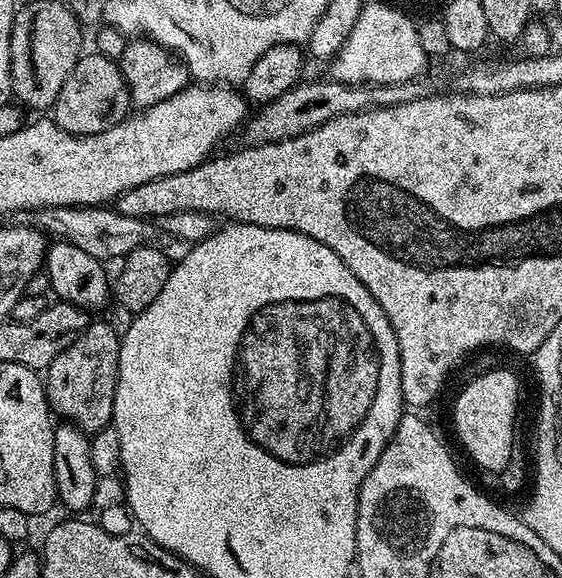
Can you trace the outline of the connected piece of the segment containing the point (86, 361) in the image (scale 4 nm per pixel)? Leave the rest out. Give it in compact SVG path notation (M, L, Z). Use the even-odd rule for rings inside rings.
M92 321L49 364L45 371L47 404L60 419L72 422L78 430L94 432L112 425L115 417L115 389L119 379L120 331L107 322Z

